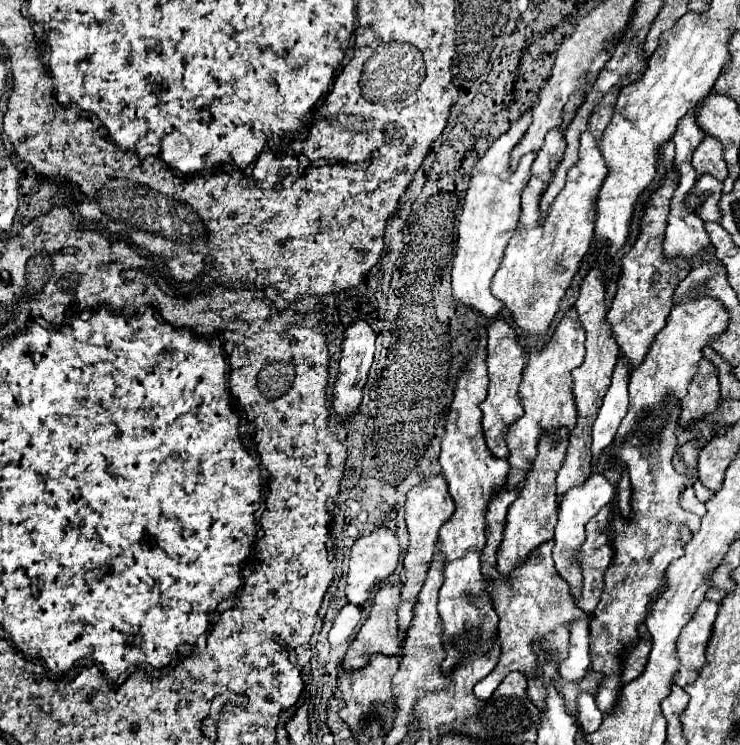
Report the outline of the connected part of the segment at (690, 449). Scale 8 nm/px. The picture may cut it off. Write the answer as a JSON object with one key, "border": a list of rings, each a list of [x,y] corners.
{"border":[[[688,442],[686,446],[682,446],[682,450],[680,450],[680,454],[682,454],[682,460],[688,464],[688,466],[694,466],[696,464],[696,460],[698,460],[698,452],[696,452],[696,448],[694,448],[696,444],[694,442]]]}

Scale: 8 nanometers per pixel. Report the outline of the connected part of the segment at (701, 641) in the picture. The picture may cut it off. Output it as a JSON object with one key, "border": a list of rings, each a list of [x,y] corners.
{"border":[[[704,600],[694,618],[684,626],[684,630],[678,636],[676,642],[676,658],[680,660],[680,666],[676,670],[676,676],[672,678],[678,686],[688,686],[698,676],[700,668],[704,666],[704,652],[706,644],[712,634],[712,624],[718,614],[718,604]]]}

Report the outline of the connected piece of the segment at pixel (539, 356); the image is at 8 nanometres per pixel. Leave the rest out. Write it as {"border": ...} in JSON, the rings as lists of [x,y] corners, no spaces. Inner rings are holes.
{"border":[[[572,306],[564,314],[560,324],[556,326],[552,338],[540,350],[530,354],[530,360],[524,368],[524,378],[520,384],[524,416],[518,418],[506,434],[506,442],[510,448],[508,462],[512,466],[510,474],[508,474],[510,488],[516,488],[518,482],[528,472],[528,468],[536,456],[536,446],[538,446],[540,434],[554,432],[562,426],[566,426],[568,430],[574,428],[576,402],[574,402],[574,394],[572,394],[572,370],[584,362],[584,340],[586,340],[586,332],[582,328],[582,322],[578,320],[576,308]]]}

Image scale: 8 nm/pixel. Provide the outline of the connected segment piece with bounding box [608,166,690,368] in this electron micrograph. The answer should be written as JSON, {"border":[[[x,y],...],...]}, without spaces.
{"border":[[[670,166],[662,186],[656,188],[648,198],[644,214],[640,218],[640,234],[630,252],[622,258],[622,276],[618,280],[618,292],[608,312],[608,322],[612,324],[612,332],[620,346],[620,356],[628,356],[632,368],[636,368],[644,360],[654,336],[666,326],[666,318],[674,306],[674,290],[680,280],[684,280],[690,272],[690,264],[684,258],[666,258],[662,248],[664,230],[670,214],[670,200],[674,190],[678,188],[678,178],[680,174],[674,166]]]}

